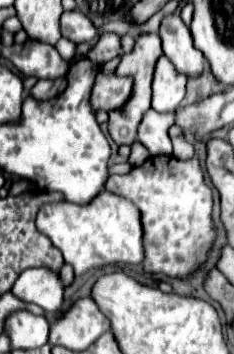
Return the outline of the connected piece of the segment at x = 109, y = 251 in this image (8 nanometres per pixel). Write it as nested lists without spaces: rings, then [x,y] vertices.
[[[102,191],[102,197],[98,197],[98,201],[90,201],[90,205],[76,205],[68,201],[44,205],[38,211],[36,227],[50,237],[54,247],[60,249],[64,261],[74,267],[76,275],[84,275],[104,265],[138,265],[144,261],[144,229],[140,211],[124,197],[108,191]]]

